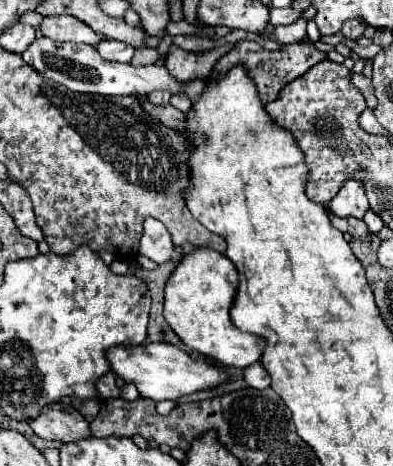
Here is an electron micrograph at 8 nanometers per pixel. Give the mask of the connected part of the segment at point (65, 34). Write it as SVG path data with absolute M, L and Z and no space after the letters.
M45 16L41 30L47 38L53 38L57 42L87 42L99 46L105 40L103 34L91 30L91 26L83 24L75 16Z

